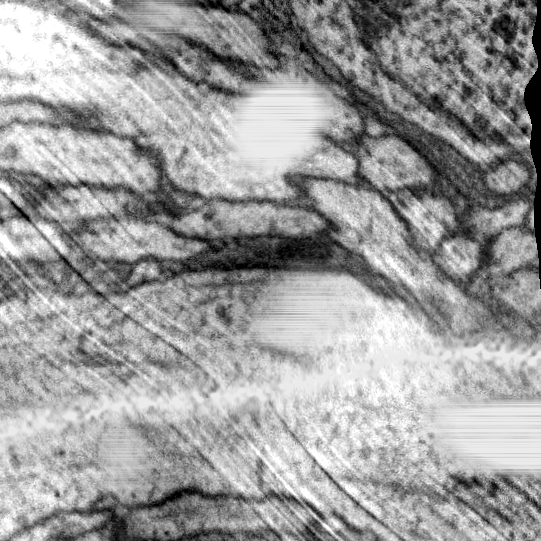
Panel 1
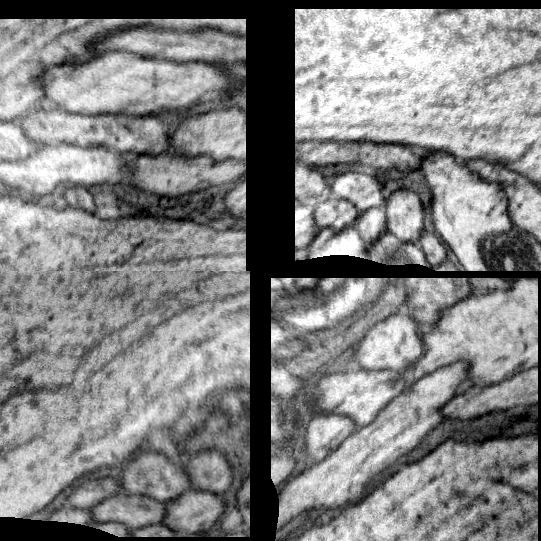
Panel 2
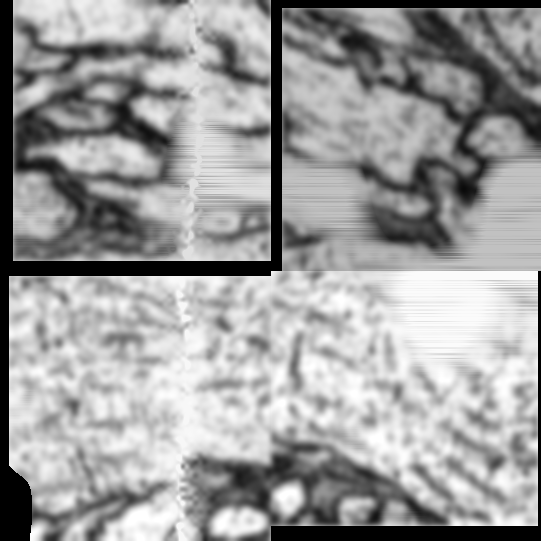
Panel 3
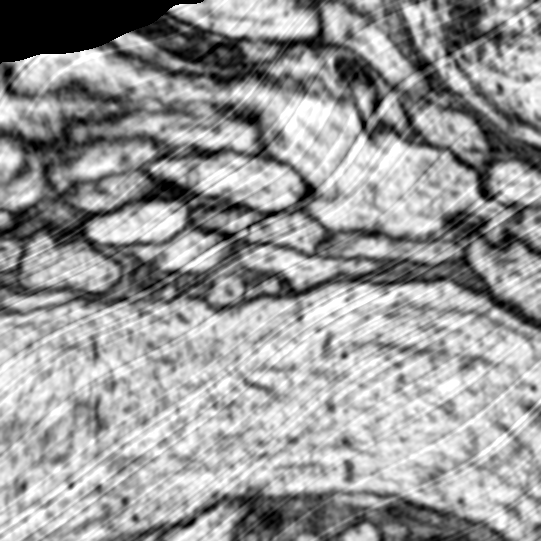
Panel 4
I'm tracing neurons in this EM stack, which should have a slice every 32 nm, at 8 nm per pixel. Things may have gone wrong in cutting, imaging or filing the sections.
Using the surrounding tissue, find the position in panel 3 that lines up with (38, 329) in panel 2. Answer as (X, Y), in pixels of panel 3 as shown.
(527, 390)

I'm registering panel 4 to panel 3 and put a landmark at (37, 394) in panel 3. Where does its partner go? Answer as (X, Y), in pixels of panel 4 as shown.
(72, 414)

